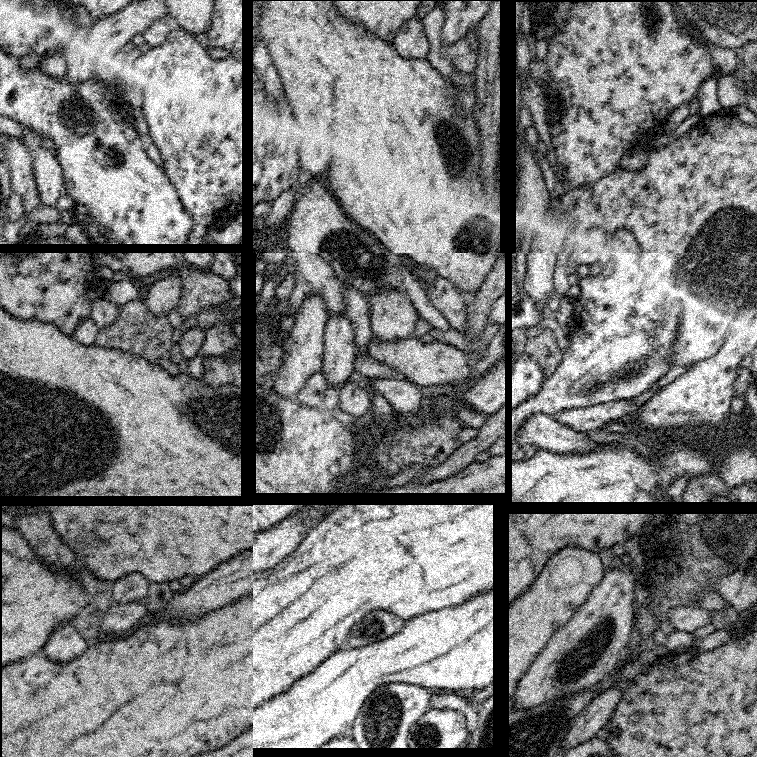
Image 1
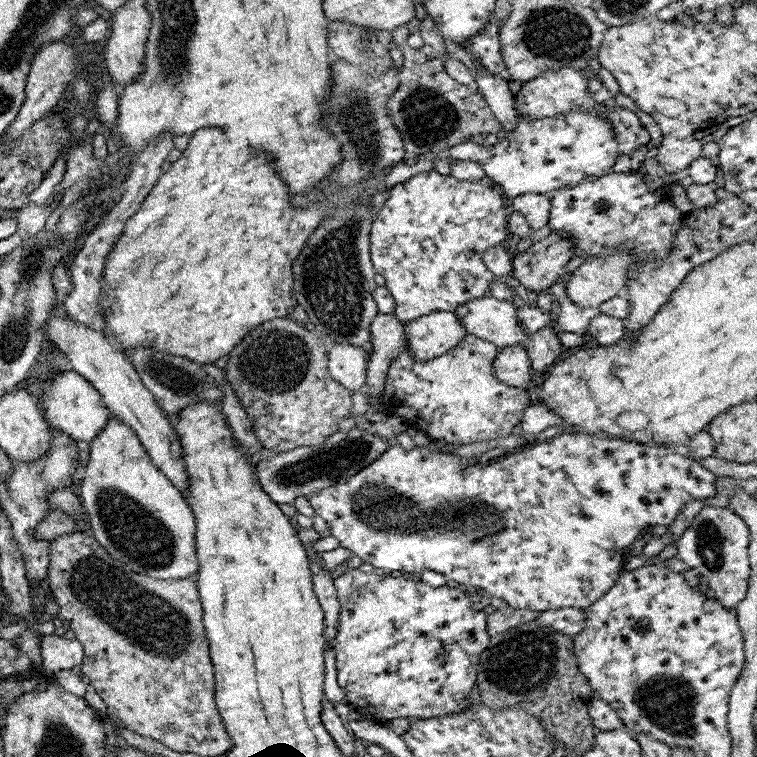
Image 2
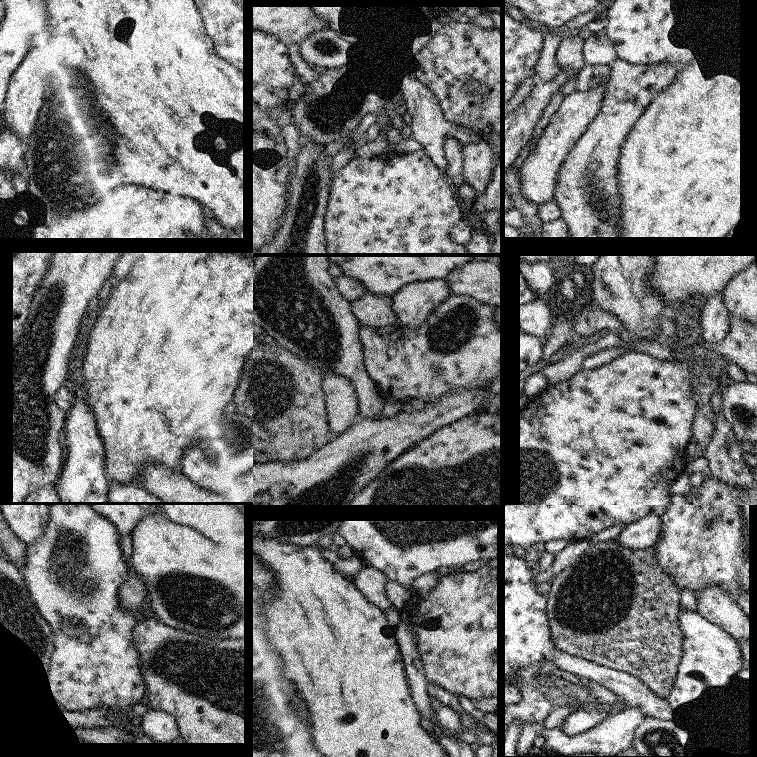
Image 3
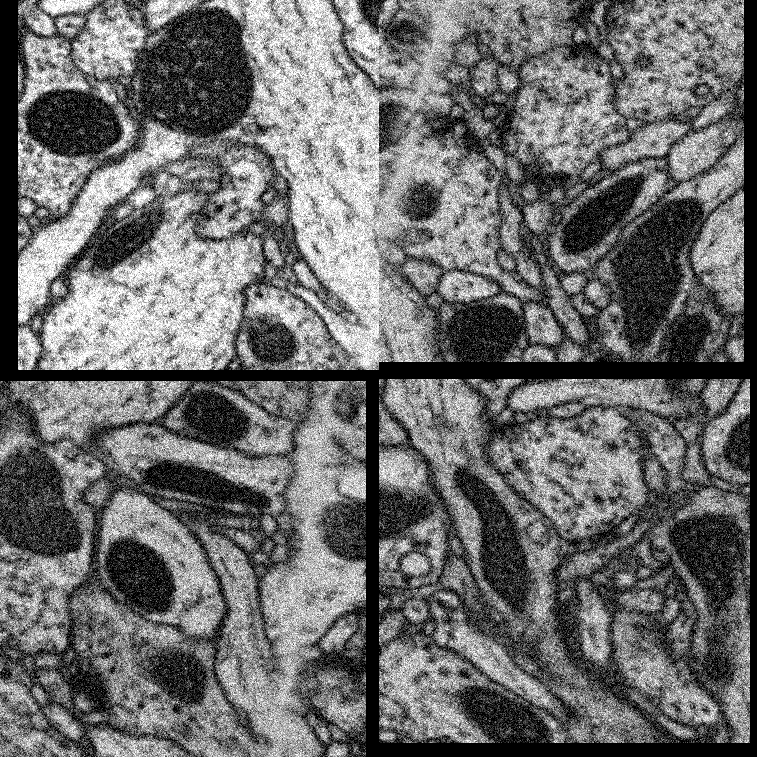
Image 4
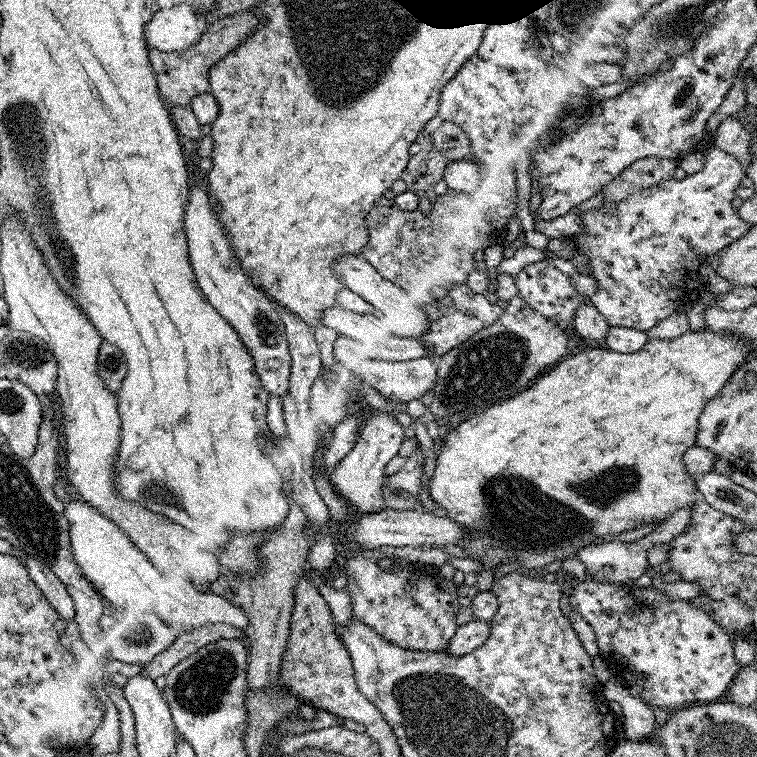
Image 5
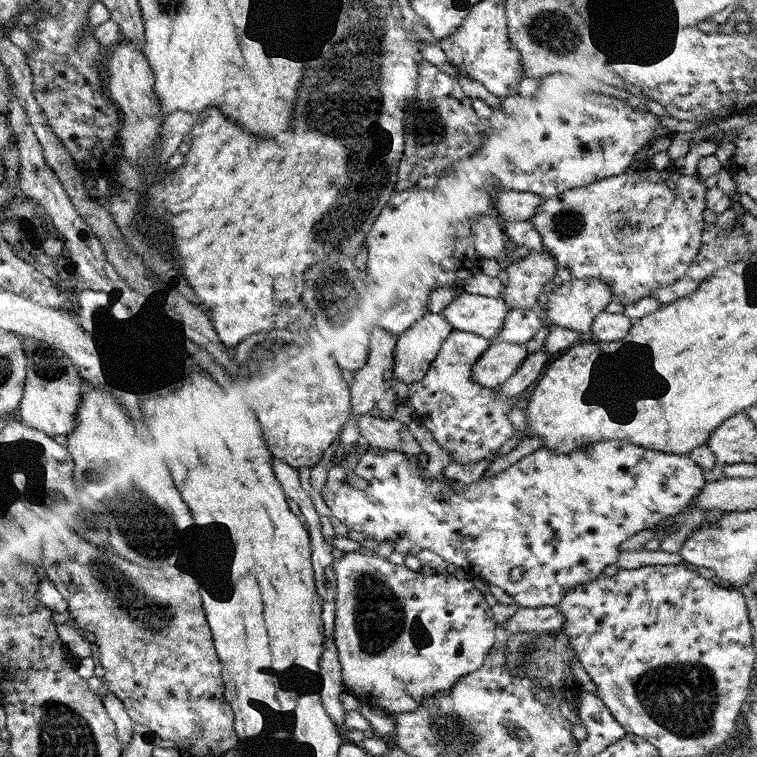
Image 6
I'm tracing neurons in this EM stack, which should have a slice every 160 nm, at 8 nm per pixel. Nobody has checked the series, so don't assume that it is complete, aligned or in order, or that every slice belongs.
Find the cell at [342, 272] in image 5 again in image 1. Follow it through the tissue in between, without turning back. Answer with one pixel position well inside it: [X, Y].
[304, 356]

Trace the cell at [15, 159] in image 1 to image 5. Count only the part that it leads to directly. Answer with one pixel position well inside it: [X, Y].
[515, 73]

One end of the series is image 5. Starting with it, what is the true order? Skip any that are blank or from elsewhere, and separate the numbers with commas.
5, 1, 6, 2, 3, 4

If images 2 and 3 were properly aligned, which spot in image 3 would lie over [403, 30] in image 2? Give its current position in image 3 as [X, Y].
[284, 38]

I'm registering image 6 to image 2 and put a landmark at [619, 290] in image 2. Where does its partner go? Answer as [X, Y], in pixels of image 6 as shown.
[624, 286]

